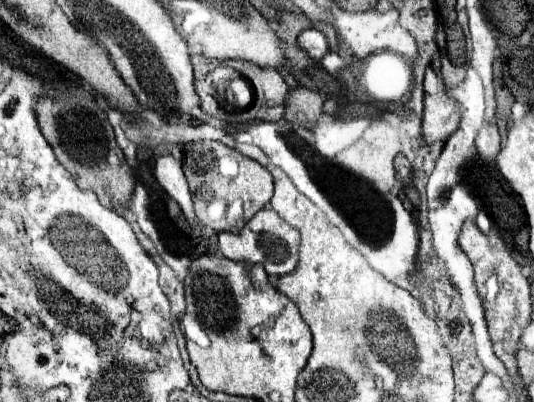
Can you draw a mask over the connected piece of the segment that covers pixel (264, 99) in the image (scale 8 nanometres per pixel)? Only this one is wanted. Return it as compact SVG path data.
M206 60L206 70L212 70L216 66L230 66L236 68L252 86L254 100L252 106L246 110L246 118L264 118L264 120L280 120L284 114L284 100L288 94L288 86L282 80L278 70L254 66L246 60Z

